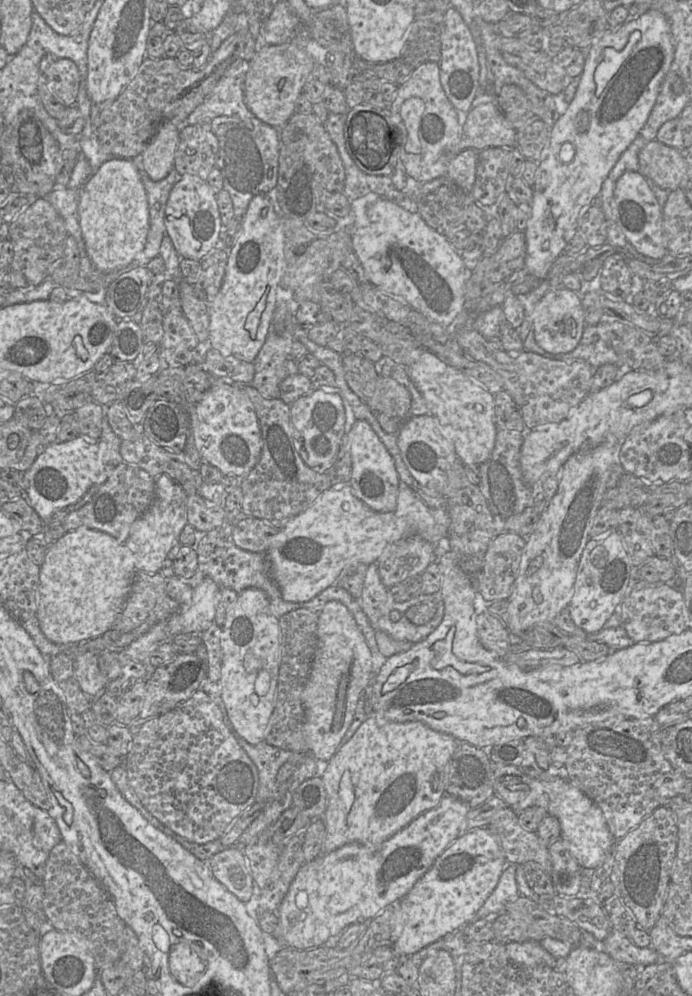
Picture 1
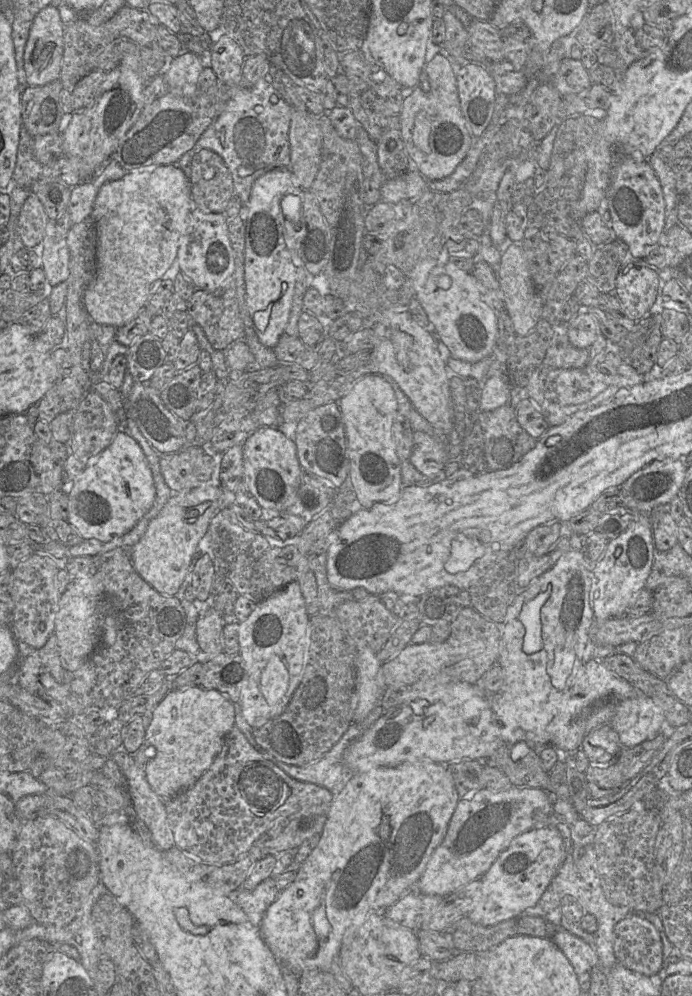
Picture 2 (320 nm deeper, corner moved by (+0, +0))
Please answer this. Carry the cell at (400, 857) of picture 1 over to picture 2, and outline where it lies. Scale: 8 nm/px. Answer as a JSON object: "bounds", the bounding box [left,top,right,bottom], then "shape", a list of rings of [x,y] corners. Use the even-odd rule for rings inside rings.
{"bounds":[412,786,554,897],"shape":[[[517,786],[504,791],[483,787],[469,796],[461,797],[443,840],[433,851],[412,890],[445,897],[472,881],[480,880],[516,836],[545,825],[552,812],[553,801],[554,797],[543,789]]]}

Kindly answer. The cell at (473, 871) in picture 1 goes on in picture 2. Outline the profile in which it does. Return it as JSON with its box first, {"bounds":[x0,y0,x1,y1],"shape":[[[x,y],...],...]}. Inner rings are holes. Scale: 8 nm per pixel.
{"bounds":[467,826,565,926],"shape":[[[538,826],[519,834],[480,878],[480,887],[467,917],[482,926],[493,926],[519,917],[538,903],[565,857],[564,841],[555,827]]]}

